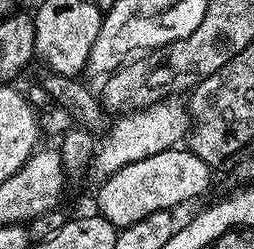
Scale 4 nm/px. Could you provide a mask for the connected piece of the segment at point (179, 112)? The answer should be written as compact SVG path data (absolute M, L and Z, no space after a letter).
M181 99L161 100L158 104L148 106L139 112L119 115L115 119L118 121L111 128L109 125L105 129L93 155L92 169L94 168L98 178L110 176L132 162L140 162L140 158L148 158L152 154L160 154L164 150L181 145L191 131L192 117L187 105L183 101L181 104L178 100Z

